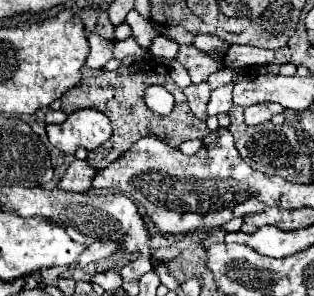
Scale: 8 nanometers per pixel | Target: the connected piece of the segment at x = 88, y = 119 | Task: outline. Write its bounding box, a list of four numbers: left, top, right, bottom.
[46,108,112,154]

